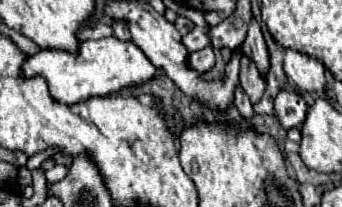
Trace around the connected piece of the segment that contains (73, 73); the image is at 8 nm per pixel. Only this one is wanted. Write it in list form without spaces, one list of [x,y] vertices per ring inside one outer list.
[[[113,36],[101,40],[85,40],[79,44],[77,52],[41,50],[33,56],[27,56],[21,66],[21,74],[25,78],[43,76],[51,98],[65,106],[89,100],[93,96],[107,96],[133,84],[145,84],[153,80],[155,70],[157,68],[147,60],[141,48],[137,48],[131,40],[121,42]]]

